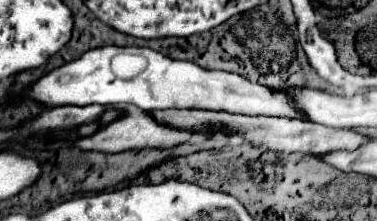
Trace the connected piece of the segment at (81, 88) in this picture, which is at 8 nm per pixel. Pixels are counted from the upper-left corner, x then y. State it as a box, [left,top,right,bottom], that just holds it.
[25,46,307,120]

